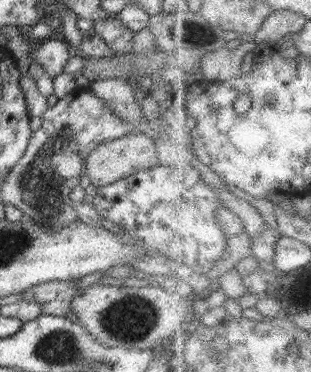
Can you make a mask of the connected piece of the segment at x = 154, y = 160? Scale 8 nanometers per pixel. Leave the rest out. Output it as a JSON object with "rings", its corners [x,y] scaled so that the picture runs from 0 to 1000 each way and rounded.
{"rings":[[[399,363],[383,374],[344,376],[318,387],[305,401],[293,401],[289,414],[270,427],[267,444],[293,497],[309,505],[344,500],[386,481],[402,481],[441,460],[473,457],[479,449],[511,444],[505,390],[473,363]]]}

